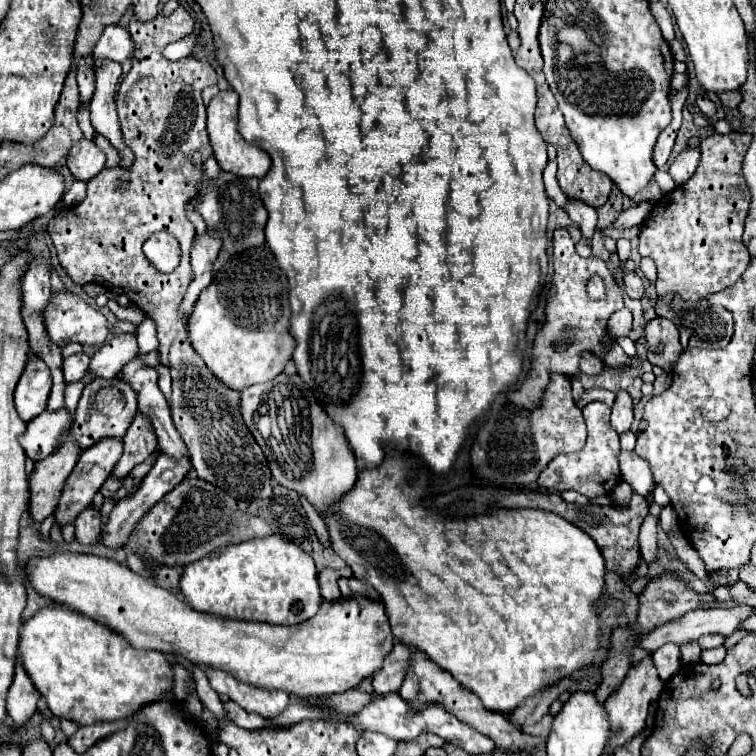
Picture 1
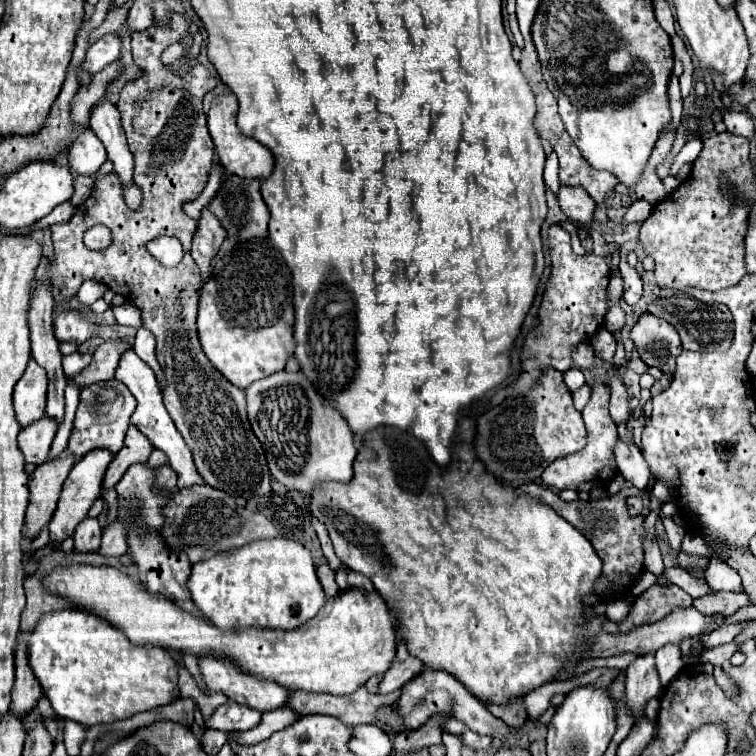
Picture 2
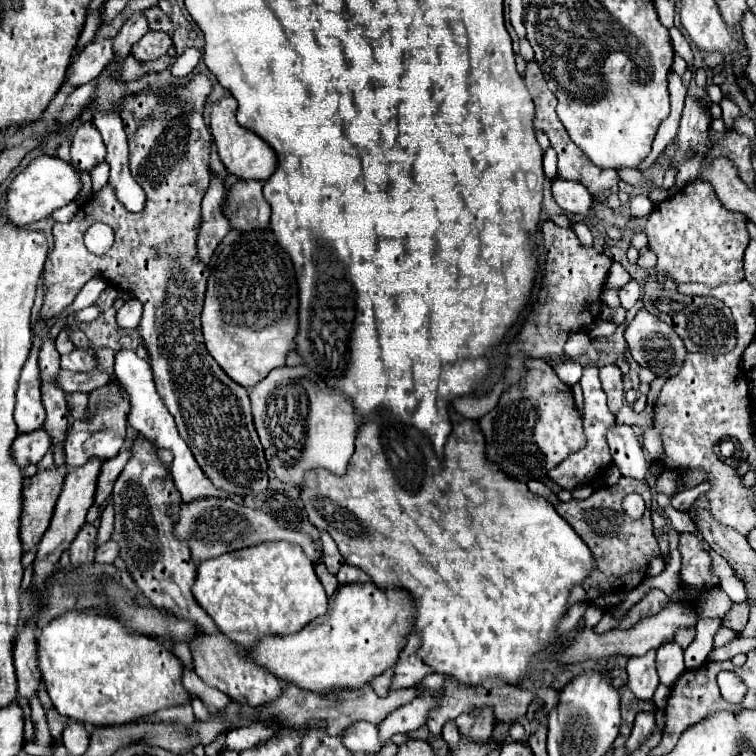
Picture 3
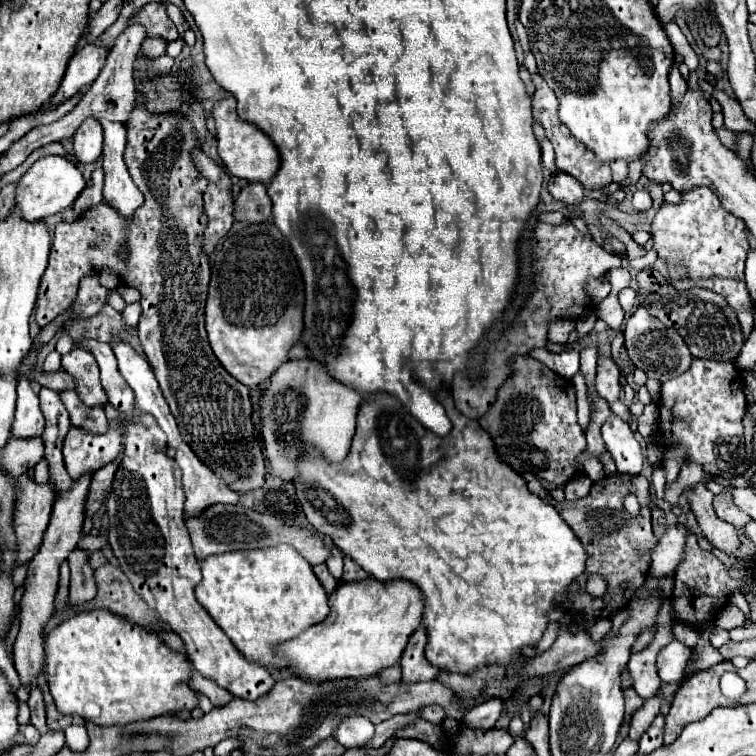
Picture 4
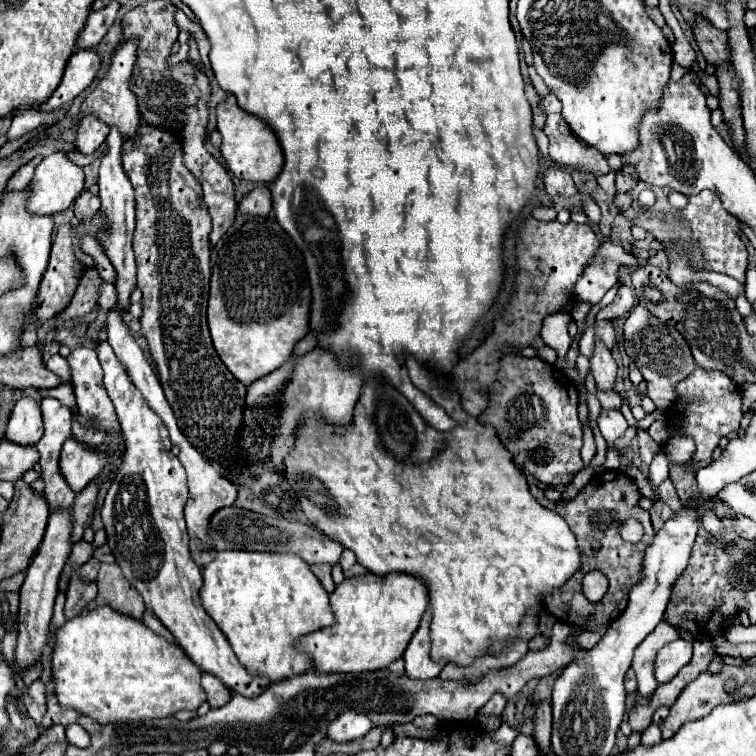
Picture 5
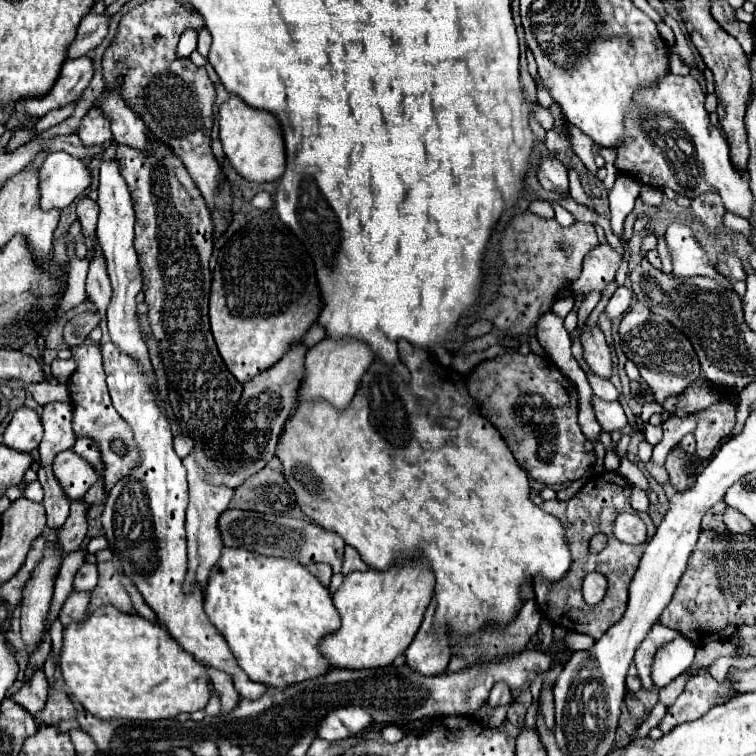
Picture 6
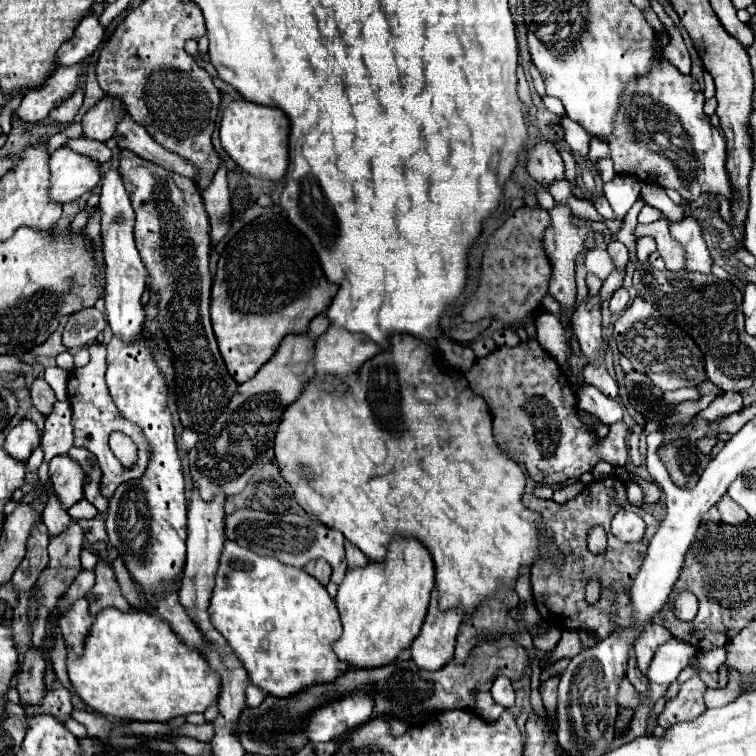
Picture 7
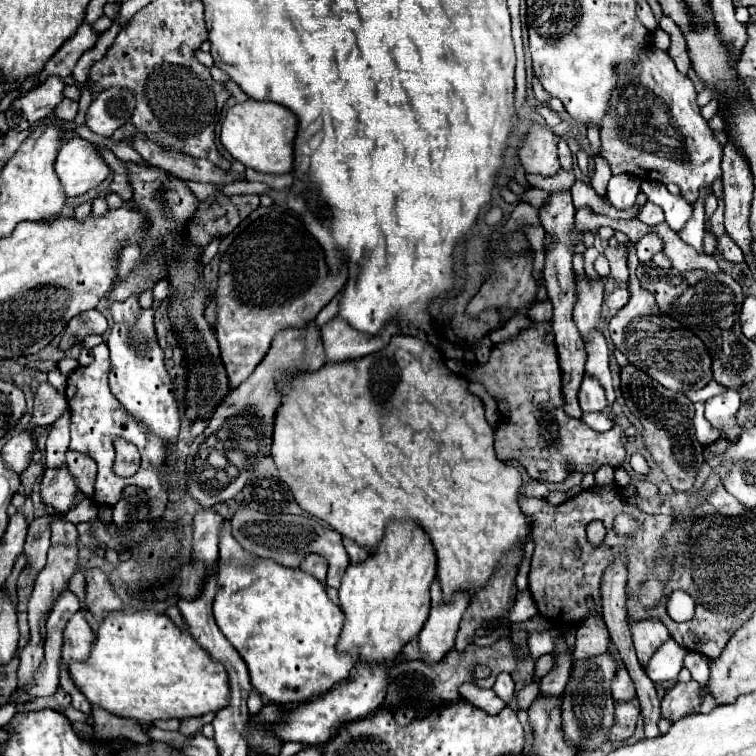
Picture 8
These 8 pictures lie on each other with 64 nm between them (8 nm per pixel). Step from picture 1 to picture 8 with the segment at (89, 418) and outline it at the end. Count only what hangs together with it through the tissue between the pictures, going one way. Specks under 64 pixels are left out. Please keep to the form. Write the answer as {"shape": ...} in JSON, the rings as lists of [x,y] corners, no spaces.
{"shape":[[[50,468],[44,470],[44,478],[42,478],[42,500],[52,506],[54,510],[66,514],[76,496],[78,496],[78,484],[76,478],[72,476],[70,468]]]}

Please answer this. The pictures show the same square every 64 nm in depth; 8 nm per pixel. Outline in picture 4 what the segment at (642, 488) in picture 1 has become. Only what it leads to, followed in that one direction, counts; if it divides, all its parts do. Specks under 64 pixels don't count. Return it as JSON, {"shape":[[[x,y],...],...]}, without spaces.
{"shape":[[[610,416],[610,420],[602,426],[602,438],[620,474],[642,474],[644,452],[626,422],[622,422],[618,416]]]}

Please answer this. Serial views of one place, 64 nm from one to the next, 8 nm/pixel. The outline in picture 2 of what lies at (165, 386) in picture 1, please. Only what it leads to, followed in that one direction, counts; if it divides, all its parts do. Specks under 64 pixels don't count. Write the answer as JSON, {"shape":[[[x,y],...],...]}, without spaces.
{"shape":[[[140,326],[138,334],[136,334],[136,340],[134,340],[134,352],[154,370],[160,388],[164,388],[164,372],[162,372],[162,368],[158,368],[158,360],[154,356],[154,350],[156,350],[156,340],[154,340],[152,332],[148,328]]]}

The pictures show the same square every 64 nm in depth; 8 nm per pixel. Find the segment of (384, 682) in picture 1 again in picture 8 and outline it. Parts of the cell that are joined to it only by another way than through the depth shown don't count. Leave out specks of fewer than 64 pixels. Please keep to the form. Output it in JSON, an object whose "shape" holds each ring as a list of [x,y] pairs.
{"shape":[[[434,580],[430,594],[432,594],[430,616],[418,636],[418,648],[422,652],[424,664],[440,662],[454,648],[458,624],[470,604],[470,598],[464,594],[456,594],[450,602],[444,602],[438,580]]]}

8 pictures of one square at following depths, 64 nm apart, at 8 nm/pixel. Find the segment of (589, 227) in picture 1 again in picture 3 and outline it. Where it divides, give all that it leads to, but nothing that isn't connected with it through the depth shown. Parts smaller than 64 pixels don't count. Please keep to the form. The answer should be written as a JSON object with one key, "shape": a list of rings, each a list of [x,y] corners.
{"shape":[[[556,180],[552,184],[552,194],[558,206],[572,216],[584,216],[594,204],[594,198],[588,194],[588,190],[578,184],[578,182],[568,182],[568,180]]]}

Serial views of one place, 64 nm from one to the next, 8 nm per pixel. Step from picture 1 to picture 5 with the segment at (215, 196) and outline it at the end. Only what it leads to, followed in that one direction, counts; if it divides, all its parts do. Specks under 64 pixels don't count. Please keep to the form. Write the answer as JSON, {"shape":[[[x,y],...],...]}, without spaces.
{"shape":[[[264,186],[254,188],[252,192],[248,192],[242,202],[238,204],[238,212],[240,214],[254,214],[254,216],[268,216],[272,212],[272,196],[270,190]]]}

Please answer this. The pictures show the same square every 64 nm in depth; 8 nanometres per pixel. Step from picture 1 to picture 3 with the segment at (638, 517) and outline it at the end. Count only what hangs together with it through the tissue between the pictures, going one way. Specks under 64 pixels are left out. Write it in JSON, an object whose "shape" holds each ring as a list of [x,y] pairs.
{"shape":[[[622,478],[612,488],[596,490],[588,500],[570,500],[570,502],[560,502],[558,496],[546,484],[542,484],[538,480],[530,480],[528,488],[530,488],[530,492],[546,498],[556,508],[556,512],[582,536],[582,540],[592,550],[598,568],[590,574],[588,582],[584,584],[590,602],[602,610],[608,610],[608,608],[620,604],[624,600],[624,596],[628,594],[628,586],[638,586],[640,556],[650,556],[650,538],[652,538],[650,510],[646,508],[644,516],[634,520],[620,508],[624,496],[640,490],[640,482],[632,480],[632,478]]]}

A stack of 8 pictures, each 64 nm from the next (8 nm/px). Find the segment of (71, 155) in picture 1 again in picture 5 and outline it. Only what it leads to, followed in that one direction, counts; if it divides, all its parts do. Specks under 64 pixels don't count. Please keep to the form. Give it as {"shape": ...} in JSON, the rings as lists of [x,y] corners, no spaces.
{"shape":[[[92,114],[82,118],[82,122],[78,124],[78,132],[76,132],[76,150],[84,156],[94,154],[100,148],[100,144],[104,144],[108,130],[110,130],[108,124],[104,124]]]}

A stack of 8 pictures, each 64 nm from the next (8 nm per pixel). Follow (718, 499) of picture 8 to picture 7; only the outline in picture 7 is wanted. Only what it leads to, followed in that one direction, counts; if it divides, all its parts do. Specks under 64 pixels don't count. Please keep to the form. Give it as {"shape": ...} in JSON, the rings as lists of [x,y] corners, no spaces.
{"shape":[[[724,496],[718,502],[718,510],[720,510],[720,516],[722,516],[722,522],[724,524],[740,526],[740,524],[744,524],[748,520],[748,514],[736,502],[732,502],[728,496]]]}

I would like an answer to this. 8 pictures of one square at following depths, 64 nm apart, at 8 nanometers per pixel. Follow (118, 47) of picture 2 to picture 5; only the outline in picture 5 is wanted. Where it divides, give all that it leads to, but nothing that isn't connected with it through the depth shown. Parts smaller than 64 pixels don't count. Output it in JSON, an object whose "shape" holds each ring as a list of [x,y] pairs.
{"shape":[[[76,50],[72,58],[66,64],[64,78],[56,92],[40,106],[34,106],[36,110],[56,110],[62,106],[68,106],[82,90],[86,90],[92,80],[96,78],[100,70],[100,54],[94,50]]]}

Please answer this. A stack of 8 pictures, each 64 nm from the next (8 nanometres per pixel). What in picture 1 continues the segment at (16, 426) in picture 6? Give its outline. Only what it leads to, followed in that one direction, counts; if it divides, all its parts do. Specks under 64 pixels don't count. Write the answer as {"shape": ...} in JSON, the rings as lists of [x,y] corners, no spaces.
{"shape":[[[28,360],[14,392],[16,410],[24,422],[30,422],[32,418],[36,418],[40,412],[46,410],[50,388],[52,388],[52,380],[46,362]]]}

